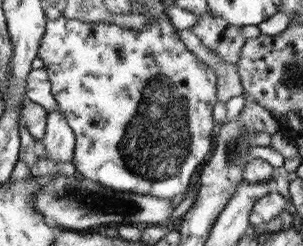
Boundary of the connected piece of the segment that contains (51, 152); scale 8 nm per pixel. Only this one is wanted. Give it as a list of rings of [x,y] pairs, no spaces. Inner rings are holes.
[[[58,108],[46,111],[44,122],[44,136],[41,143],[44,145],[46,158],[56,164],[71,163],[75,142],[74,133]]]

